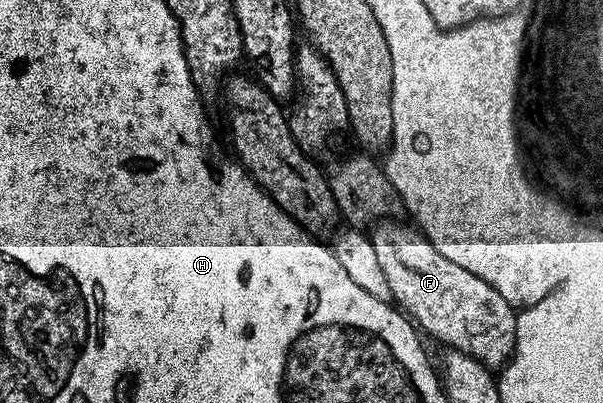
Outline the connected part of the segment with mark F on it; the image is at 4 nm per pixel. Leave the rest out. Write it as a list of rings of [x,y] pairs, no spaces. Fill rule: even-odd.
[[[383,220],[373,227],[370,234],[370,243],[372,248],[376,248],[380,269],[388,280],[391,299],[403,314],[413,319],[423,335],[431,334],[436,341],[443,342],[443,347],[460,350],[491,368],[505,367],[514,355],[516,344],[518,315],[515,307],[511,306],[508,300],[504,300],[504,296],[500,296],[500,292],[492,288],[492,284],[484,284],[484,280],[480,280],[480,276],[472,276],[468,268],[452,264],[448,256],[440,256],[440,252],[436,252],[425,234],[413,225],[410,226],[401,226],[398,220]]]

